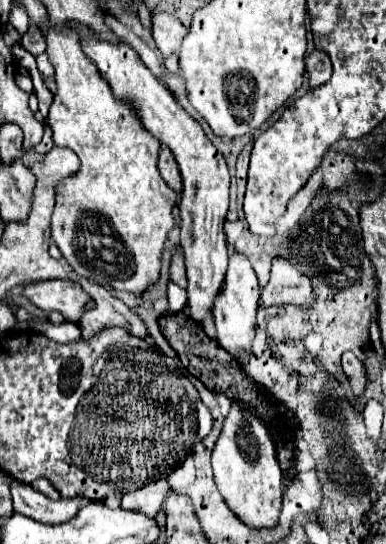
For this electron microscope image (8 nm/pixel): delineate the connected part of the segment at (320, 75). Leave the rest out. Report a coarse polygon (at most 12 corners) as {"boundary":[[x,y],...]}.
{"boundary":[[321,50],[305,58],[309,88],[331,78],[331,62]]}

